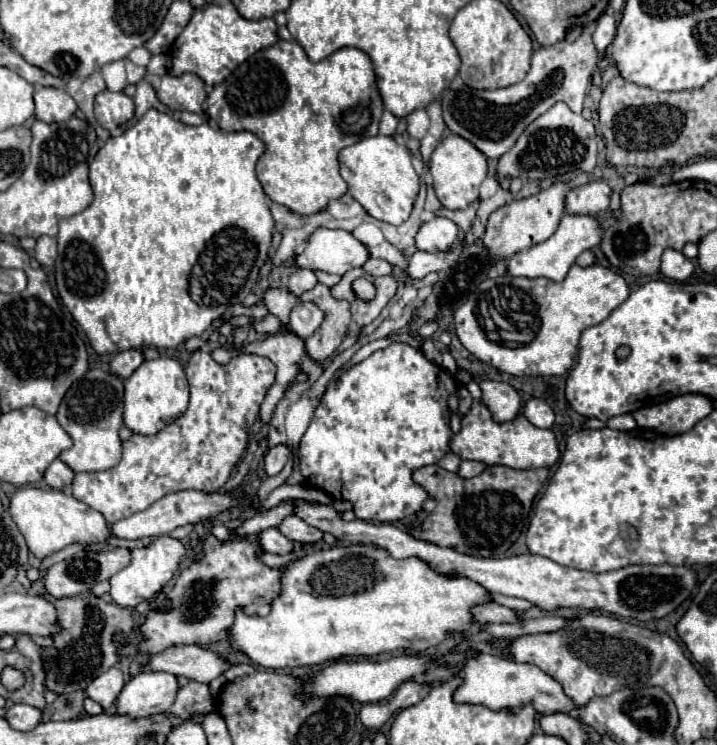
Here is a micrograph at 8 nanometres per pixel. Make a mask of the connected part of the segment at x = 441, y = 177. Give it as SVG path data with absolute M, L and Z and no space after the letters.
M447 135L441 145L437 145L437 149L433 151L429 169L433 175L433 189L441 205L445 209L467 209L479 199L479 185L487 177L487 159L463 137Z

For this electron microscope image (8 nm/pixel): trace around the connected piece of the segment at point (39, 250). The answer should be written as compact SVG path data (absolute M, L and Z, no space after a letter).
M39 237L37 245L35 245L35 259L45 265L51 267L57 259L57 239L55 237Z

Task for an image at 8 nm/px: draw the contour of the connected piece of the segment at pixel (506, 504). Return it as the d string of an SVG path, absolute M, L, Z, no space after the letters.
M425 465L413 471L413 481L421 485L437 507L425 521L411 531L413 537L431 541L439 547L451 547L459 553L473 557L505 557L507 549L515 543L529 517L535 495L541 491L549 477L549 469L509 469L487 467L481 475L461 479L439 465Z

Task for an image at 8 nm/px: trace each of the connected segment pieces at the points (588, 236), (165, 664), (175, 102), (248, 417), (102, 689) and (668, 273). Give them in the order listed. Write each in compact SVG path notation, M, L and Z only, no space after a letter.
M563 215L557 231L543 243L533 245L531 249L515 253L511 259L507 259L507 273L513 277L527 277L527 279L537 279L545 277L551 281L563 281L569 267L575 263L575 259L585 251L593 249L601 243L603 231L599 229L599 221L589 215Z
M173 645L161 653L149 655L143 671L167 671L177 677L211 683L227 667L229 663L213 651L195 645Z
M185 73L179 77L173 77L173 75L161 77L157 97L171 111L201 113L207 93L205 93L205 83L197 75Z
M195 351L185 369L187 381L191 387L191 399L187 411L173 419L165 429L155 435L137 435L133 433L127 441L123 441L123 459L109 471L93 471L93 473L77 473L73 481L73 497L87 503L91 509L99 511L107 523L129 517L141 509L153 505L153 501L161 499L167 493L175 493L181 489L197 489L197 491L215 491L229 479L233 467L241 459L247 447L247 427L257 419L259 405L267 395L267 389L275 381L275 365L261 355L233 355L227 367L213 361L213 357L205 351Z
M113 667L113 669L107 669L105 673L101 673L95 683L91 683L87 687L87 697L91 697L93 701L97 701L105 711L111 709L119 697L123 689L123 673Z
M665 249L663 257L661 257L661 273L667 277L667 279L673 279L673 281L685 281L691 273L693 273L693 261L683 257L681 251L675 251L675 249Z

